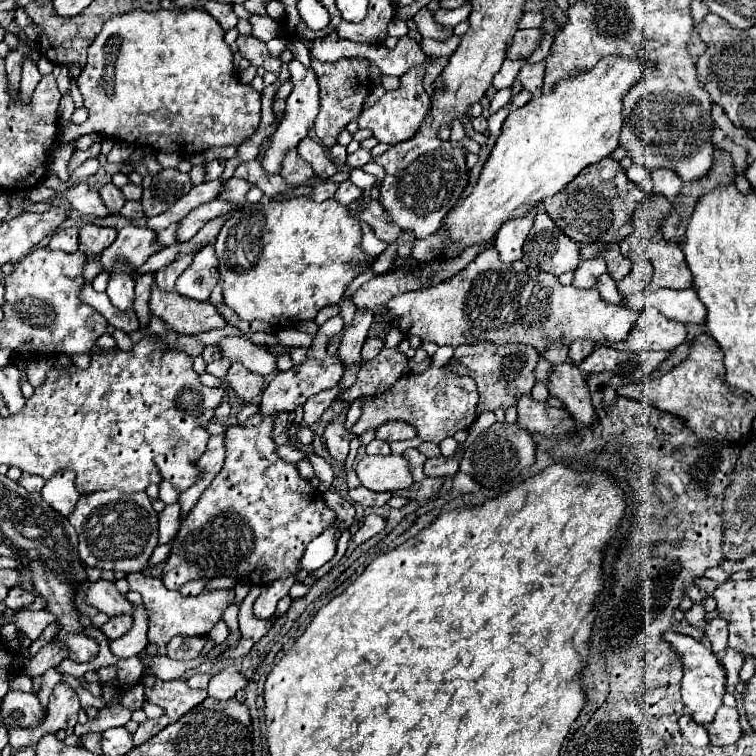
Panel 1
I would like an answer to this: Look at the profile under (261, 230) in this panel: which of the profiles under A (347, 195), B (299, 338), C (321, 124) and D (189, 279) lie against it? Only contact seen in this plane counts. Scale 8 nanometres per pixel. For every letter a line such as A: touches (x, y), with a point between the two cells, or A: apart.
A: touches (339, 202)
B: touches (285, 326)
C: apart
D: touches (217, 261)

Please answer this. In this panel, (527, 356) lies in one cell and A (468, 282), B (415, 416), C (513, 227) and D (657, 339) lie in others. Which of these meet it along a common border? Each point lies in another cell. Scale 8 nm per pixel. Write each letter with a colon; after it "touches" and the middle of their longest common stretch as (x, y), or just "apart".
A: touches (501, 344)
B: touches (474, 382)
C: apart
D: apart

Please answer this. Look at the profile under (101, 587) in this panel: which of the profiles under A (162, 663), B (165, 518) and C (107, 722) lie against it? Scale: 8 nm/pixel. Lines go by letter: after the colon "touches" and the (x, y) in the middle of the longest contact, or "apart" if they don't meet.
A: apart
B: apart
C: apart

